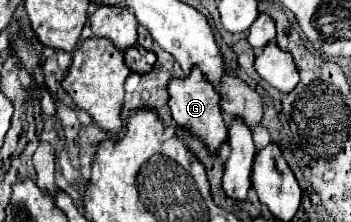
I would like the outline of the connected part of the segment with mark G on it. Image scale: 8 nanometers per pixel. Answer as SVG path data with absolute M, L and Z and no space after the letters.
M193 69L185 79L171 79L169 83L169 109L175 123L187 131L191 131L211 155L217 155L221 145L227 141L227 125L219 107L219 95L211 83L201 75L199 69Z

